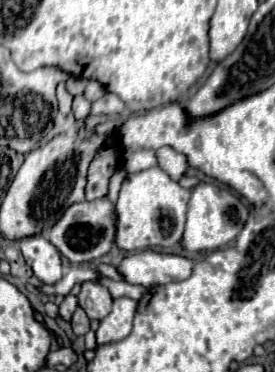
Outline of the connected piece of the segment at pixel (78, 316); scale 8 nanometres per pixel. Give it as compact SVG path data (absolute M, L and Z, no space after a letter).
M78 307L76 313L72 315L72 329L76 335L86 335L90 331L90 321L86 317L86 313Z

